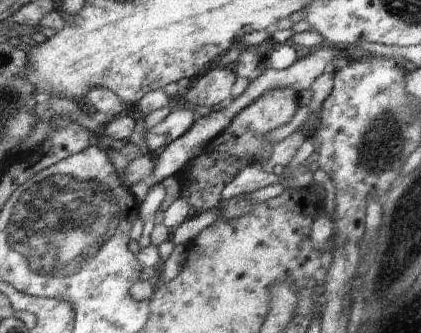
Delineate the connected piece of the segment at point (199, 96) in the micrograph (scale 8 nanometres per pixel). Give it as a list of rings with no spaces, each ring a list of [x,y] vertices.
[[[214,69],[201,77],[194,87],[188,88],[183,100],[188,105],[204,105],[212,109],[230,101],[237,74],[229,69]]]

